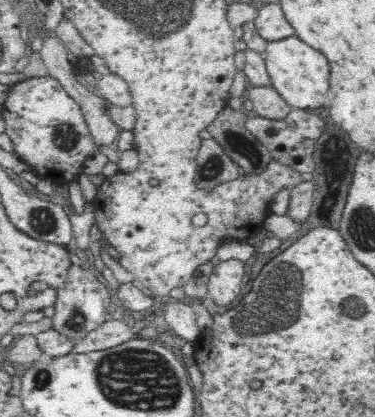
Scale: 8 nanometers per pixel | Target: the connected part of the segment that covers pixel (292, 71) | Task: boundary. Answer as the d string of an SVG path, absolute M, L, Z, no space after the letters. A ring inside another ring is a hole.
M294 36L268 42L264 57L272 85L289 106L309 110L321 108L325 104L331 70L327 58L321 52L313 50L311 46L303 44L298 37Z

